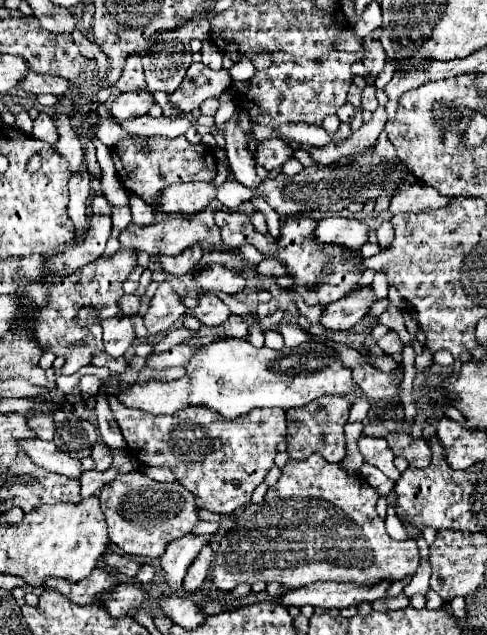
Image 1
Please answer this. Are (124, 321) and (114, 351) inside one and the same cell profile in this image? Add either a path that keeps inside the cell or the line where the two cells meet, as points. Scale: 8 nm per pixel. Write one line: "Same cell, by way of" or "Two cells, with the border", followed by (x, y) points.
Same cell, by way of (123, 344)

